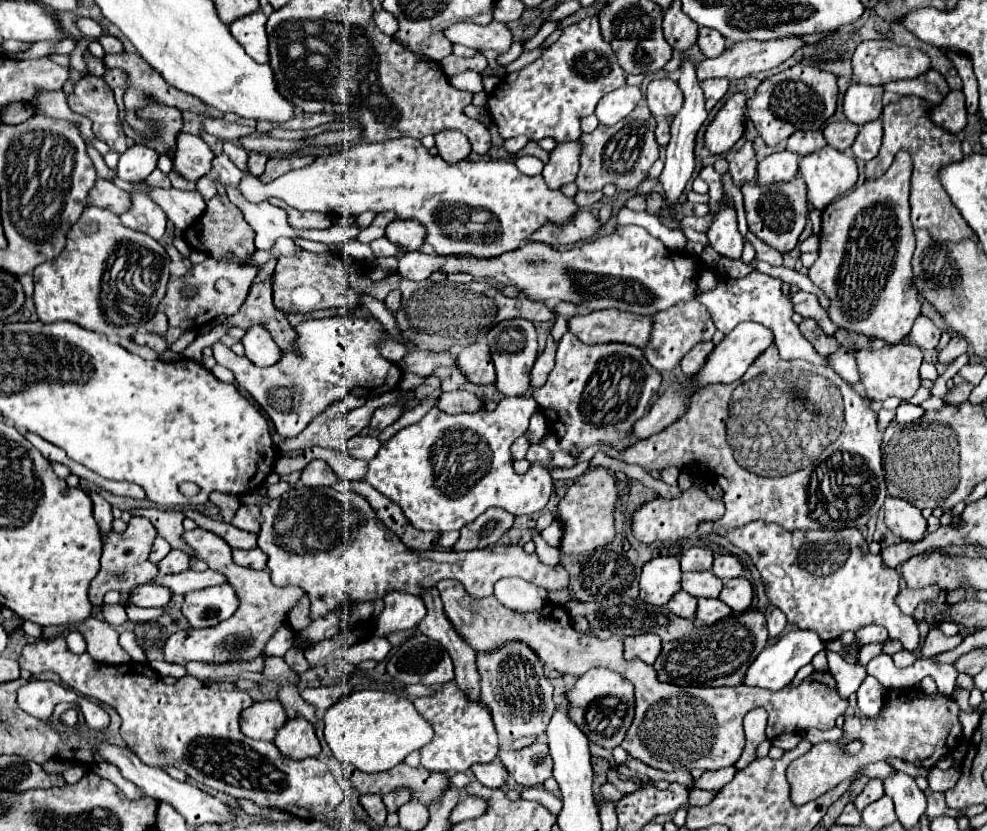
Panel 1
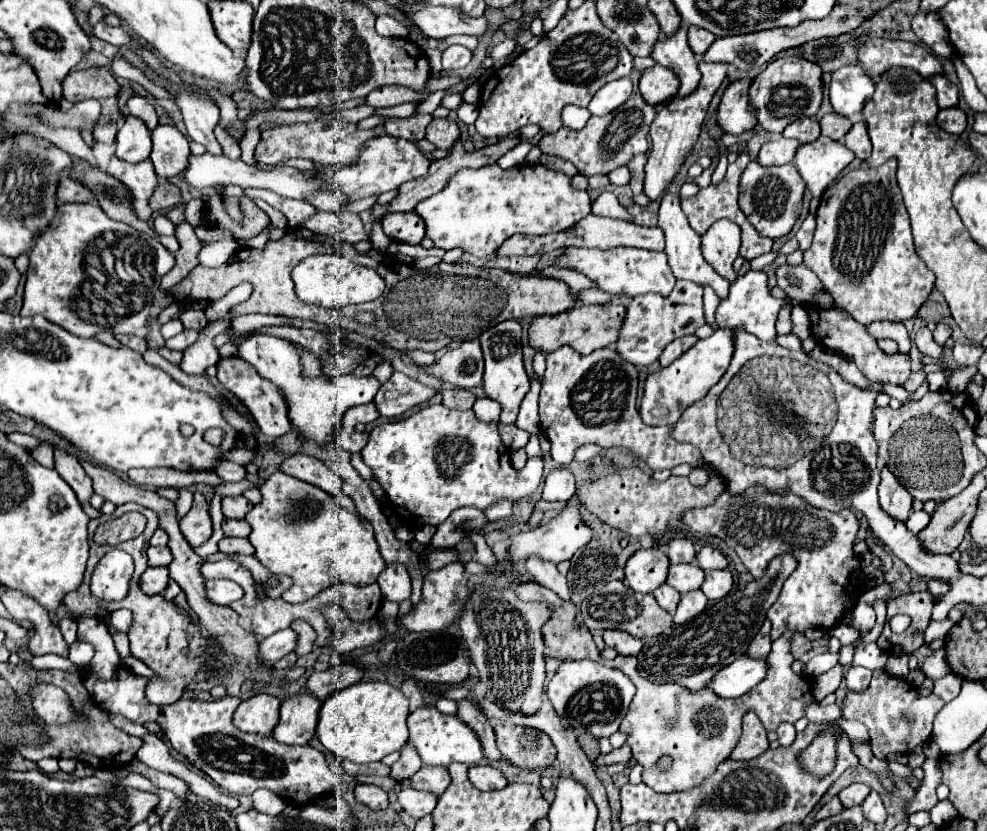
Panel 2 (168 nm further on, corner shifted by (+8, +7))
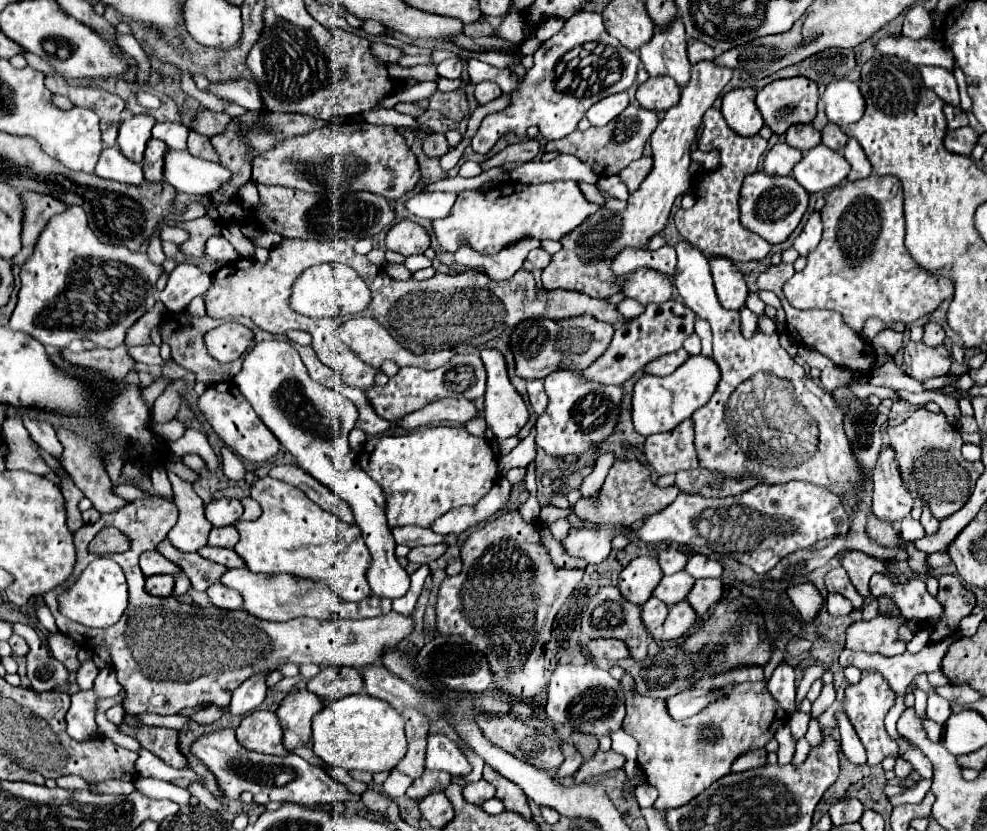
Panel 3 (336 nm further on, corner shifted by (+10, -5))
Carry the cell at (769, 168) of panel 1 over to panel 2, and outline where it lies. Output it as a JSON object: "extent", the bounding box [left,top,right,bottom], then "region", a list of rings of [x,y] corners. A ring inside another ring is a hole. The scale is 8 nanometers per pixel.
{"extent":[759,138,801,166],"region":[[[779,138],[779,140],[771,140],[767,144],[763,144],[761,152],[759,152],[759,164],[761,166],[781,166],[793,160],[797,148],[801,146],[799,140],[787,140],[787,138]]]}

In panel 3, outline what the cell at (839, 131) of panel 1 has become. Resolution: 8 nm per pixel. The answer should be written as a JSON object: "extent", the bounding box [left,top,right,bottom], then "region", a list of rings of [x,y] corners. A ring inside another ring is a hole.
{"extent":[821,124,849,150],"region":[[[827,124],[821,134],[823,134],[823,144],[825,144],[827,148],[831,148],[831,150],[841,150],[841,148],[845,148],[845,144],[847,144],[847,140],[849,140],[849,136],[847,136],[837,124]]]}

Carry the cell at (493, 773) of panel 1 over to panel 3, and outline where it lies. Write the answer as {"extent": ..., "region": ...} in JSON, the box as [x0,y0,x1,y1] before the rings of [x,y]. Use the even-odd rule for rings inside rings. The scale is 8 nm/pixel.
{"extent":[463,780,495,804],"region":[[[479,780],[479,782],[471,782],[463,788],[463,796],[465,800],[469,800],[471,804],[483,804],[485,800],[493,798],[495,796],[495,788],[485,782],[485,780]]]}

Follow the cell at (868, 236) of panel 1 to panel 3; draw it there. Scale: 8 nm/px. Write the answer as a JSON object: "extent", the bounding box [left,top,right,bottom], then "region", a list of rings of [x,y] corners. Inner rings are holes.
{"extent":[783,174,953,332],"region":[[[871,174],[869,178],[863,178],[863,180],[855,180],[855,182],[847,182],[843,186],[837,186],[833,188],[831,192],[825,194],[825,206],[821,210],[821,222],[823,222],[823,238],[819,242],[819,246],[815,248],[813,254],[809,254],[807,258],[807,266],[797,272],[791,280],[787,280],[783,286],[783,292],[785,298],[789,300],[789,304],[797,310],[811,310],[811,308],[827,308],[827,310],[837,310],[843,314],[843,320],[847,322],[849,328],[853,328],[855,332],[863,332],[863,326],[869,318],[879,318],[883,324],[895,324],[895,322],[903,322],[903,324],[911,324],[915,322],[917,318],[921,316],[927,316],[931,314],[943,300],[949,300],[953,296],[953,282],[949,278],[935,278],[935,276],[929,276],[923,268],[919,268],[915,264],[915,260],[909,256],[905,244],[903,244],[903,238],[905,238],[905,218],[903,218],[903,188],[901,188],[901,182],[899,178],[895,176],[877,176],[877,174]]]}

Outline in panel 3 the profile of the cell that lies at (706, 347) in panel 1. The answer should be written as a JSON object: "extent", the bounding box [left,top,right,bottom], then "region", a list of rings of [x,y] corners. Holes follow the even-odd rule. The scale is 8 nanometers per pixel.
{"extent":[645,348,689,376],"region":[[[681,348],[681,350],[673,352],[673,354],[665,354],[665,356],[657,358],[657,360],[653,360],[653,362],[649,362],[649,364],[645,366],[645,372],[647,372],[647,374],[653,374],[653,376],[669,376],[669,374],[673,374],[673,372],[677,370],[677,366],[681,366],[687,358],[689,358],[687,350]]]}

